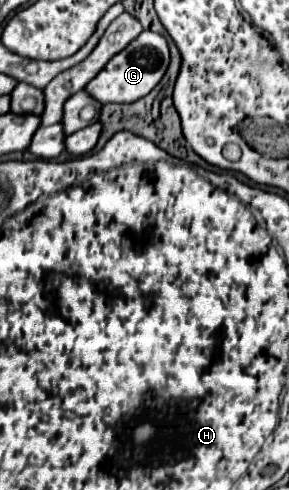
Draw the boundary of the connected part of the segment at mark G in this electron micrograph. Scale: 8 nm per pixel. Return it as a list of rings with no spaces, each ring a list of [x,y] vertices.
[[[144,30],[122,52],[118,52],[118,56],[112,56],[106,68],[102,68],[102,72],[98,72],[98,76],[94,76],[94,80],[90,80],[90,84],[86,84],[84,90],[90,92],[90,96],[94,96],[100,104],[108,102],[130,104],[146,96],[160,82],[160,78],[168,68],[168,62],[170,52],[166,40],[160,34]]]

